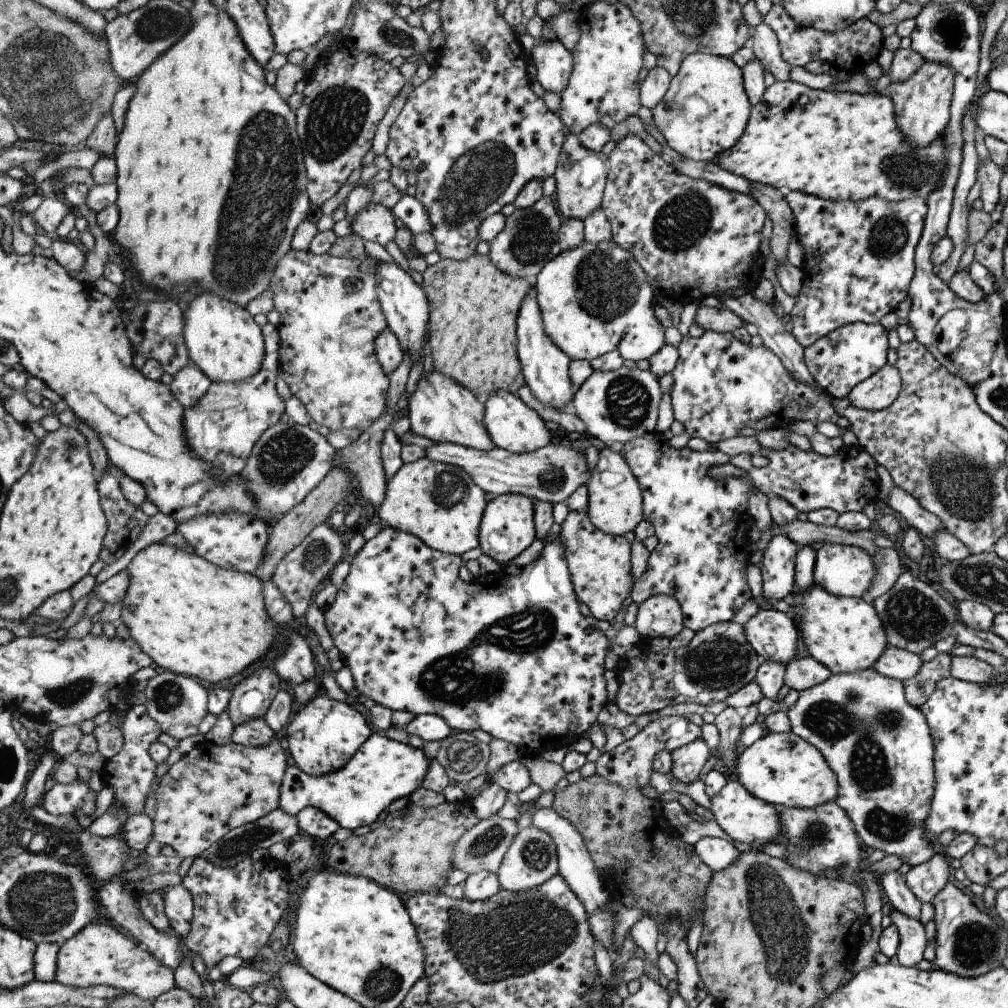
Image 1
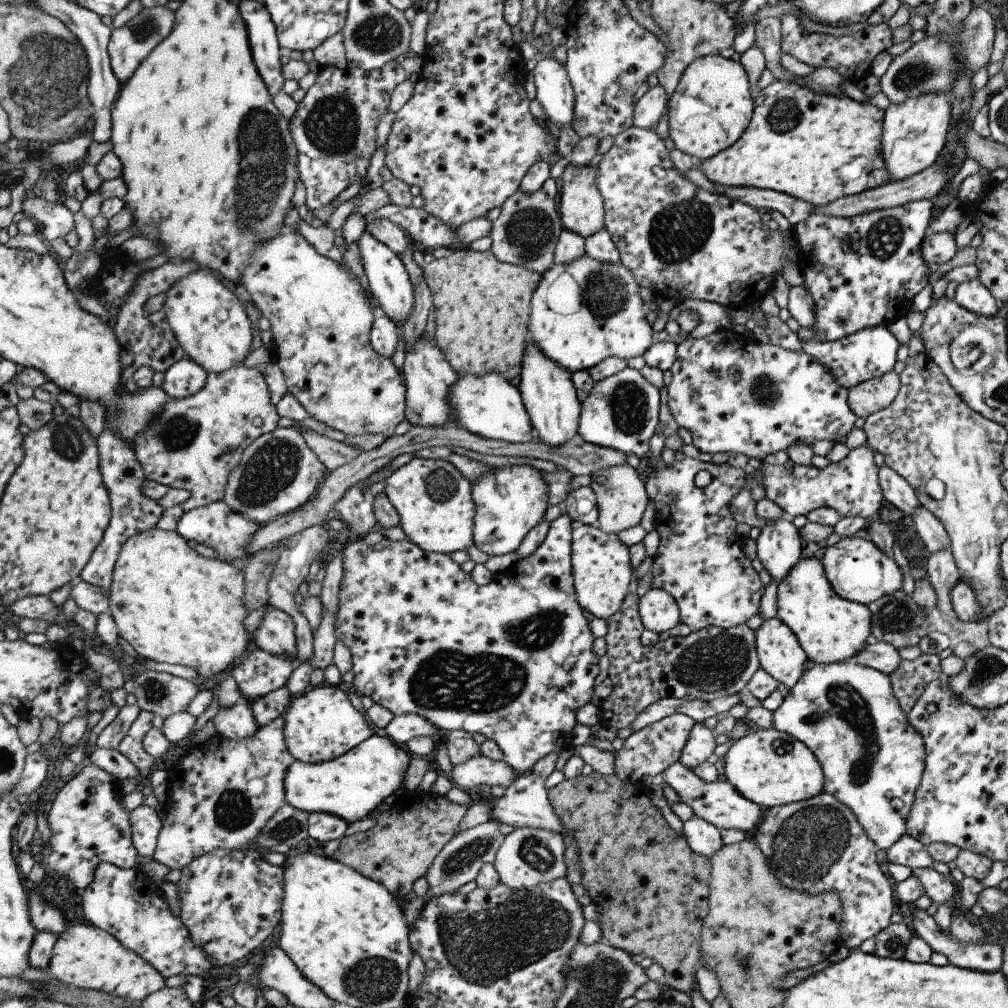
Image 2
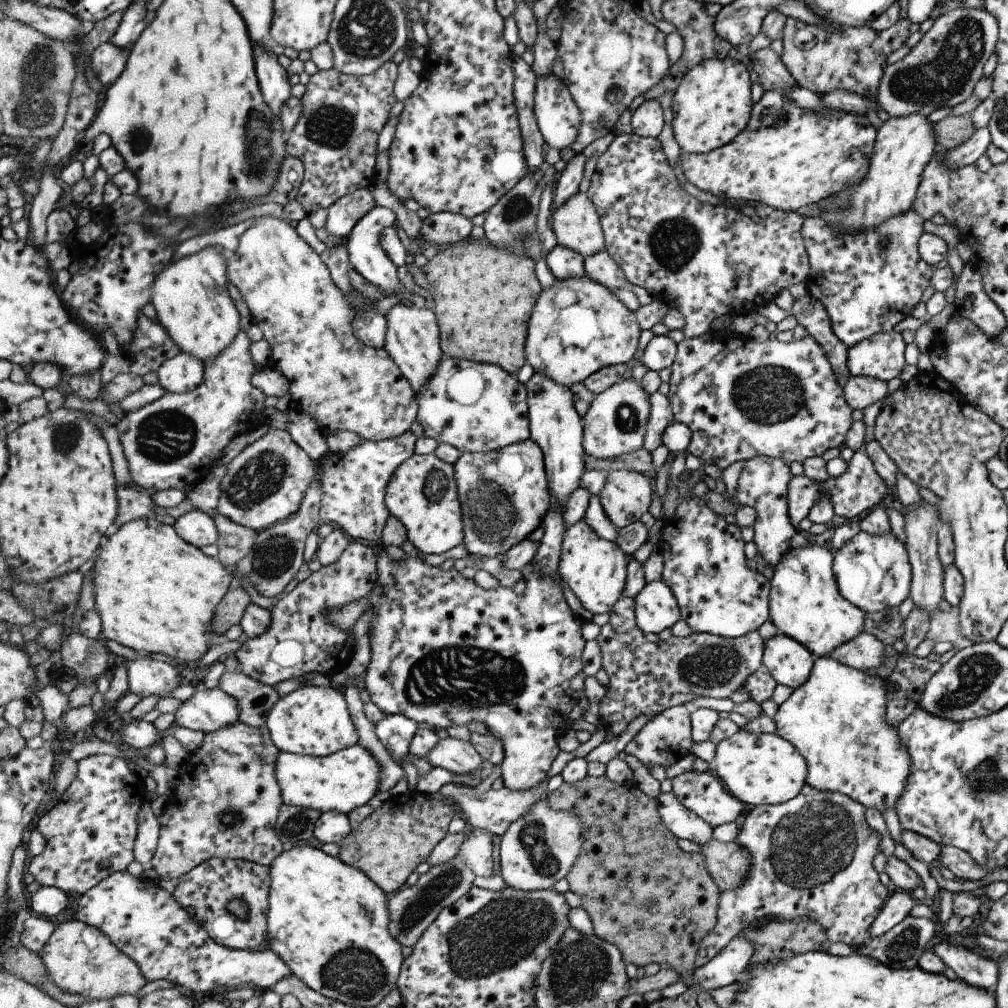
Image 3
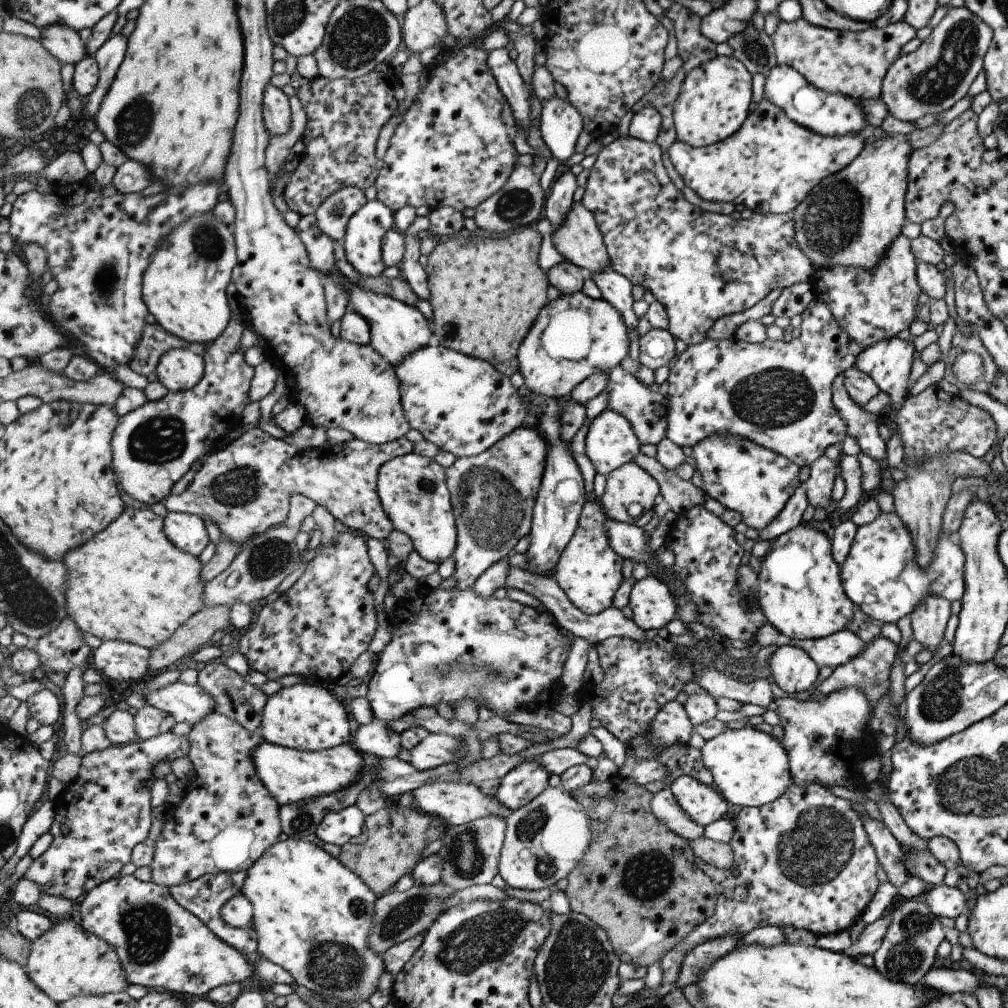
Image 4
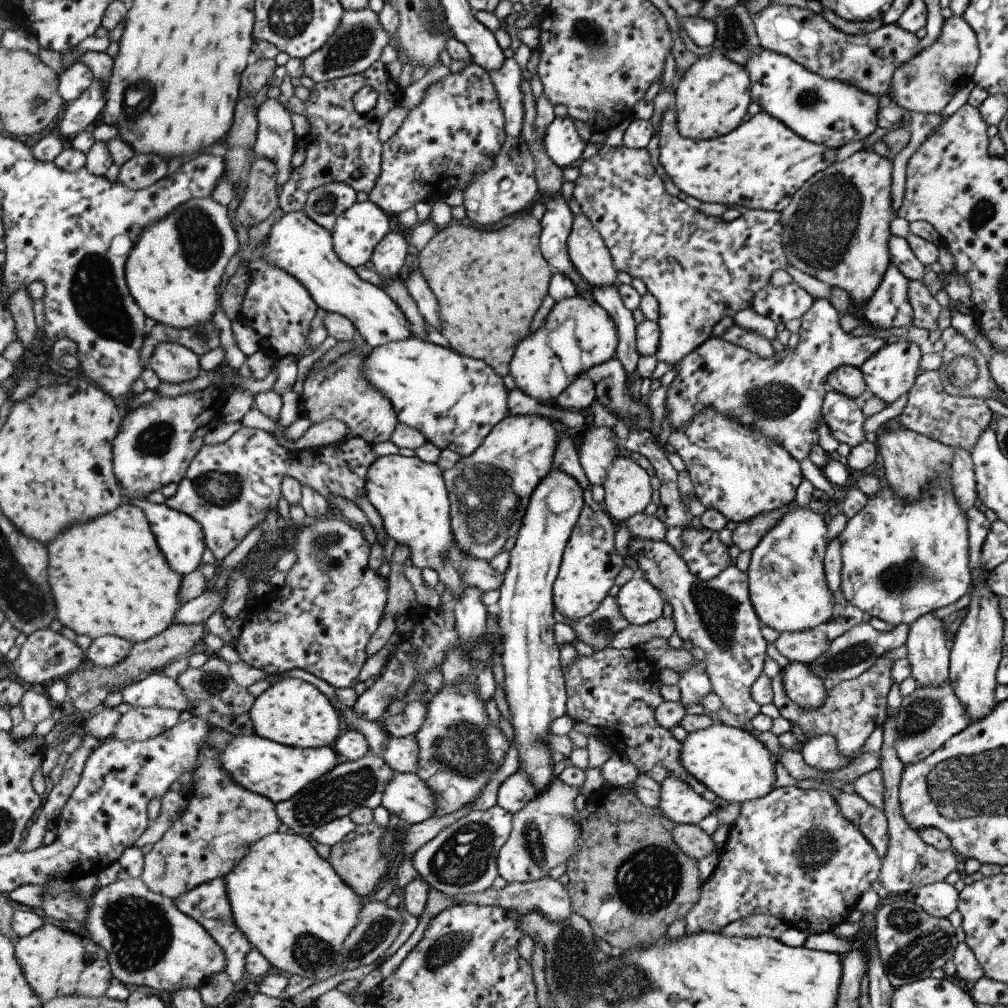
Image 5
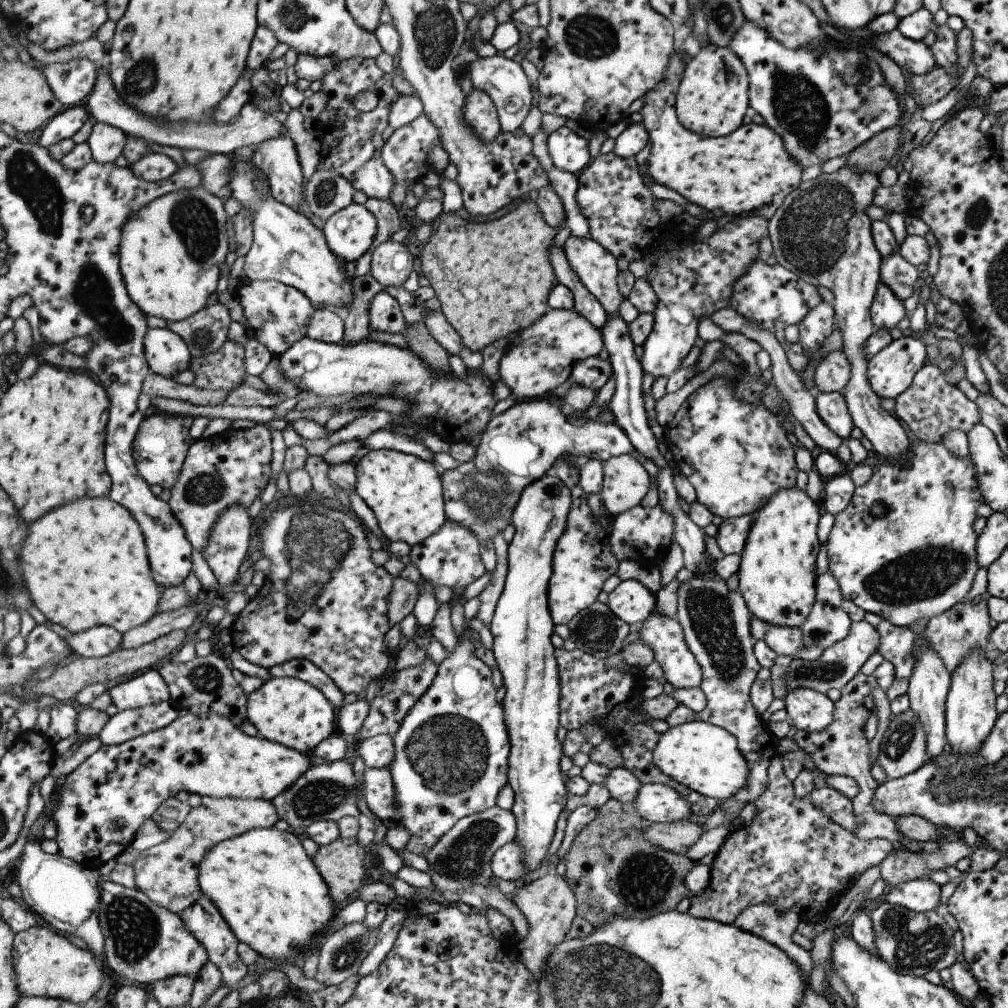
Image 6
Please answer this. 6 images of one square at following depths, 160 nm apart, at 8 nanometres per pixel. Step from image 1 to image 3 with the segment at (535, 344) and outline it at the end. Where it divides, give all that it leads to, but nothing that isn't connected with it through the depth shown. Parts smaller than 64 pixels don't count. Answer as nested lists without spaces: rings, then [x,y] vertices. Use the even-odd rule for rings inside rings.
[[[534,371],[526,382],[526,387],[530,406],[530,438],[542,446],[550,489],[553,492],[552,502],[561,503],[565,512],[569,497],[579,488],[579,480],[586,470],[584,418],[575,406],[574,392],[570,386],[558,383],[541,371]]]

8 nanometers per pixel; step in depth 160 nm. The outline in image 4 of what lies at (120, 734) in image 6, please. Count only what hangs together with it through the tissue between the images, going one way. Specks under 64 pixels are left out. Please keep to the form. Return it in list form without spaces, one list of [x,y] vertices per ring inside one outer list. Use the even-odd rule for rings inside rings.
[[[154,707],[143,708],[135,716],[137,721],[137,734],[141,741],[146,741],[173,730],[175,717],[166,710]]]

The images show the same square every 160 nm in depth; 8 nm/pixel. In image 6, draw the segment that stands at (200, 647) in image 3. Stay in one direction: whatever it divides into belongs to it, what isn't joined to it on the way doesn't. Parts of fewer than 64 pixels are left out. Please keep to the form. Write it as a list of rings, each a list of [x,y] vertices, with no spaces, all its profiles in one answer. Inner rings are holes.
[[[79,499],[73,504],[63,505],[59,510],[55,509],[51,514],[46,514],[47,518],[41,518],[39,522],[35,522],[35,526],[30,524],[30,533],[25,546],[23,547],[21,557],[23,569],[23,578],[26,585],[30,588],[34,604],[38,610],[47,618],[48,624],[58,624],[65,628],[68,633],[85,633],[89,629],[94,629],[99,625],[107,625],[116,628],[119,632],[125,634],[134,628],[146,625],[152,618],[158,616],[160,612],[160,601],[166,592],[166,586],[156,581],[154,570],[151,566],[150,552],[146,543],[146,535],[142,531],[139,521],[127,510],[126,506],[115,502],[113,499]]]

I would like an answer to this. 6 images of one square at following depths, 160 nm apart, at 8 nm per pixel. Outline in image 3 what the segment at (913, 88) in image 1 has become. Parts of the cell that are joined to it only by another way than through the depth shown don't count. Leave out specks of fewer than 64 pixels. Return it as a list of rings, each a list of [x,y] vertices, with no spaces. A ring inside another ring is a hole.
[[[911,113],[885,120],[876,130],[868,173],[856,185],[844,187],[839,193],[821,200],[822,212],[819,217],[840,231],[856,231],[861,227],[879,224],[891,215],[902,213],[911,207],[922,170],[934,150],[937,150],[935,123],[930,122],[926,116]]]

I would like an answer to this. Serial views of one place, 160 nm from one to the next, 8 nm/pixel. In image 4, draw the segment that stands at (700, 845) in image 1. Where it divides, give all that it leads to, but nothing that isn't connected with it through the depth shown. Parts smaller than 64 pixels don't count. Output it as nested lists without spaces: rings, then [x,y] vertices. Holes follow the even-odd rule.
[[[666,786],[663,790],[655,793],[651,806],[654,814],[658,815],[662,823],[681,838],[692,841],[704,836],[704,827],[693,822],[686,815],[686,812],[681,810],[681,807],[671,794],[670,787]]]

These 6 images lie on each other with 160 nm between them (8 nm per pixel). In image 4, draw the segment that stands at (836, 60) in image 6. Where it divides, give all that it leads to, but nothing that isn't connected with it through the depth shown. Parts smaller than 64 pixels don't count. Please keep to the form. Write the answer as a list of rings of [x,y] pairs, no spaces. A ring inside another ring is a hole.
[[[776,64],[766,75],[763,96],[778,110],[781,109],[795,124],[810,131],[836,137],[844,134],[868,132],[859,102],[841,93],[826,93],[809,84],[794,68]]]

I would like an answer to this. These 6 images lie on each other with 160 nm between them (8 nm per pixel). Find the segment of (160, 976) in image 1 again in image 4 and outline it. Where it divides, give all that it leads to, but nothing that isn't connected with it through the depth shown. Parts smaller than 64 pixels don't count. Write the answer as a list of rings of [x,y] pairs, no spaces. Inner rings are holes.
[[[68,918],[32,943],[26,968],[30,977],[58,1003],[73,997],[123,992],[130,984],[115,947]]]

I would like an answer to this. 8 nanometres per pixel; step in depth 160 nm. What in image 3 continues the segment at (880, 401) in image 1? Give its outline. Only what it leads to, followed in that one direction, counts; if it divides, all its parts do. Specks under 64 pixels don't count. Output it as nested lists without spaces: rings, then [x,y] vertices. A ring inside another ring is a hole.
[[[851,377],[842,386],[845,402],[851,410],[863,410],[865,406],[882,400],[887,394],[887,383],[871,377]]]

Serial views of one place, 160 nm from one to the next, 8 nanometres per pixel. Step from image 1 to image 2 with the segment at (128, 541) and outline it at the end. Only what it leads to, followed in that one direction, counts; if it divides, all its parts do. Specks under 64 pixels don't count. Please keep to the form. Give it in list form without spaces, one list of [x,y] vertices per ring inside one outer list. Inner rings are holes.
[[[108,414],[105,431],[98,439],[98,448],[102,476],[107,490],[111,492],[113,514],[110,529],[106,531],[106,537],[103,538],[102,545],[98,547],[98,550],[95,550],[91,562],[83,568],[81,578],[85,582],[97,586],[103,592],[110,592],[113,570],[115,570],[115,564],[117,564],[119,554],[123,551],[125,542],[131,536],[145,533],[147,530],[154,530],[159,518],[163,516],[165,508],[157,500],[153,500],[145,494],[145,488],[142,488],[142,485],[147,478],[143,464],[138,460],[133,444],[123,441],[113,433],[112,417],[109,417]]]

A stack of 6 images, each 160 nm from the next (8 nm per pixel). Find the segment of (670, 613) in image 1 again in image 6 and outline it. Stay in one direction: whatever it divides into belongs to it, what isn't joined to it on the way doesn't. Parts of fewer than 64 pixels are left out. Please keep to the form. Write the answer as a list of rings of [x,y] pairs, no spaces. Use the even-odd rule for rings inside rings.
[[[638,580],[621,581],[610,593],[607,604],[627,624],[643,624],[657,608],[656,593]]]

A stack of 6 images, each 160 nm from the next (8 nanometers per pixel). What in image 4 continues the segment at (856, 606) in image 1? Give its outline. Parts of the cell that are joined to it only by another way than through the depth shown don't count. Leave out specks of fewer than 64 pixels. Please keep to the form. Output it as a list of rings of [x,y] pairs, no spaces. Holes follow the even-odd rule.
[[[797,525],[775,538],[769,553],[760,560],[755,592],[758,607],[766,618],[765,622],[774,626],[785,640],[825,638],[843,631],[853,616],[853,604],[843,592],[839,567],[830,553],[830,540],[822,532],[805,526]]]

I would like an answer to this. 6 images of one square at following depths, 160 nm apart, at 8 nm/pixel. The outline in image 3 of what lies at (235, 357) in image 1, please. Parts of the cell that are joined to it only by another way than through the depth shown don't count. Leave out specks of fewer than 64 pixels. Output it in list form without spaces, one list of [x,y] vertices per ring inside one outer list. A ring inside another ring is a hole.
[[[223,246],[207,247],[193,255],[171,263],[154,282],[151,303],[156,310],[158,322],[166,329],[172,339],[180,346],[181,352],[193,355],[204,363],[221,357],[241,333],[241,314],[229,296],[228,255]]]

